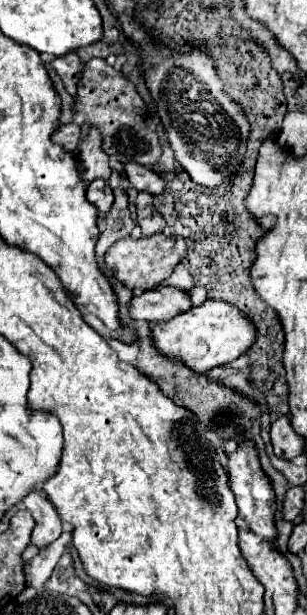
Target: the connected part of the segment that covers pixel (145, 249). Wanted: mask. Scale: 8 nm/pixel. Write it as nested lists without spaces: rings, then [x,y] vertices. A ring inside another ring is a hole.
[[[156,233],[152,237],[142,237],[142,239],[132,239],[124,237],[116,241],[104,255],[106,267],[114,273],[114,277],[128,289],[136,291],[148,291],[158,287],[176,267],[176,263],[186,255],[186,243],[184,239],[174,239],[166,237],[164,233]]]

